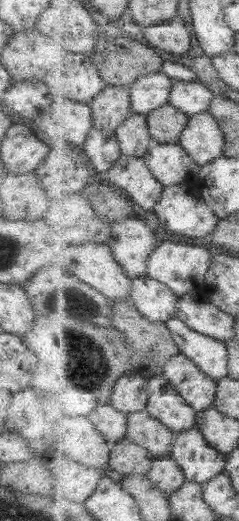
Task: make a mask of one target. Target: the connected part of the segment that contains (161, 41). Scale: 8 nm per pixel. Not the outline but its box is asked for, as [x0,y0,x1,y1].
[142,16,192,54]

